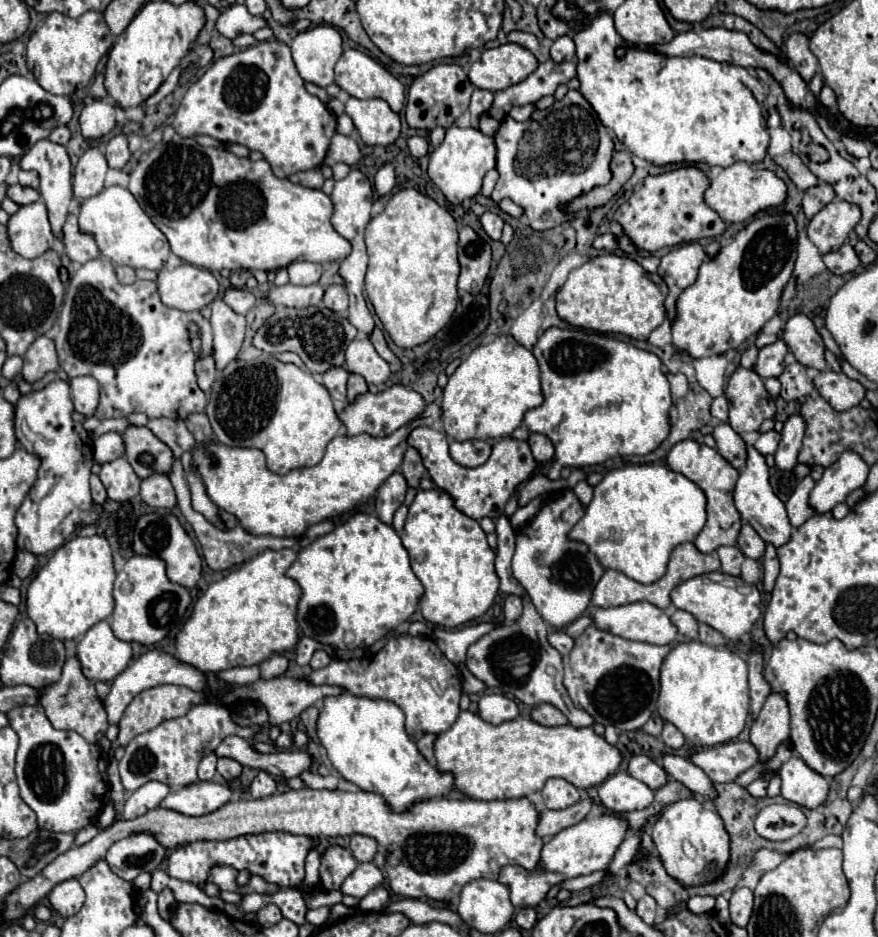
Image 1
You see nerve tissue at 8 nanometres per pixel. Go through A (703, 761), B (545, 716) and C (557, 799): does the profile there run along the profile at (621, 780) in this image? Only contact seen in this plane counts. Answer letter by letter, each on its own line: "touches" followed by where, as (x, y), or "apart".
A: apart
B: apart
C: apart

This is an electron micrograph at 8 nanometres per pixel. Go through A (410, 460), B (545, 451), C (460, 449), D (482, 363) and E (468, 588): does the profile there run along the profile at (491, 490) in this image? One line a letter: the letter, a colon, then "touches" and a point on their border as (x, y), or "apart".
A: touches (419, 455)
B: touches (531, 452)
C: touches (464, 465)
D: touches (501, 438)
E: touches (455, 505)

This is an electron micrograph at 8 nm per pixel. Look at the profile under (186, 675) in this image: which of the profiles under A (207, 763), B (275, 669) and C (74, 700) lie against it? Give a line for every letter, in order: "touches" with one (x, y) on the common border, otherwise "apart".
A: apart
B: apart
C: touches (106, 712)

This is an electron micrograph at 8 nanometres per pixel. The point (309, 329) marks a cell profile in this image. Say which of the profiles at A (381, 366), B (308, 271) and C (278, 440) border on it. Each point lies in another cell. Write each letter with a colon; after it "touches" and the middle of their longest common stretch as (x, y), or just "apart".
A: touches (346, 347)
B: apart
C: touches (267, 353)

